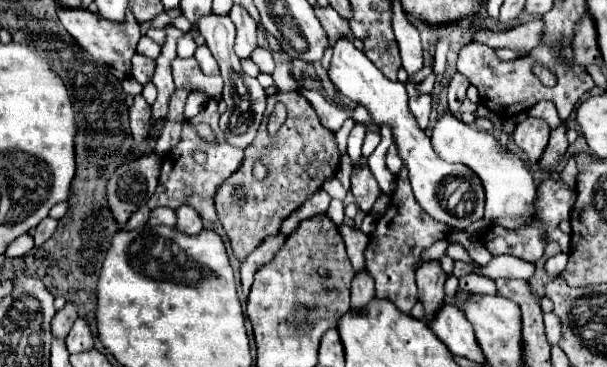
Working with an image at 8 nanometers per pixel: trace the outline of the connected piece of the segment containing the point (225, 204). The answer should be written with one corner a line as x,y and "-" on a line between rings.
278,92
270,96
262,124
268,122
268,116
272,114
276,102
282,102
288,108
288,116
282,128
278,130
278,136
276,136
278,140
274,148
268,150
268,154
262,154
262,162
266,160
264,166
268,174
262,180
256,180
254,174
250,172
248,178
240,180
240,184
248,194
246,208
234,208
234,204
230,204
230,180
222,182
224,186
218,188
218,194
216,194
218,220
224,226
238,260
244,260
246,254
250,254
258,246
258,242
262,242
266,236
276,234
280,228
280,222
290,212
294,212
306,198
310,198
314,190
318,190
322,182
338,170
338,164
340,164
340,154
336,148
334,134
320,124
314,108
300,92

